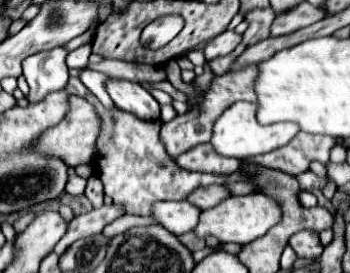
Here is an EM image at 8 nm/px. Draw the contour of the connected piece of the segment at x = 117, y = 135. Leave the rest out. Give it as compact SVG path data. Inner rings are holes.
M87 97L97 107L97 113L103 119L103 131L97 143L97 173L105 185L105 195L113 199L115 205L121 205L129 215L149 215L157 201L181 201L193 193L197 187L207 187L213 183L233 183L245 181L241 177L241 169L229 175L213 175L213 173L195 173L181 169L167 153L165 145L161 145L160 129L162 122L145 121L133 117L131 113L113 109L107 111L97 97Z

